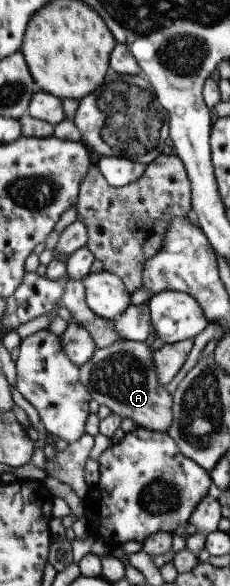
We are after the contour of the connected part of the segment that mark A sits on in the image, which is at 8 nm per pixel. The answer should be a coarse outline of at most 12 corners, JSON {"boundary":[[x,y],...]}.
{"boundary":[[120,339],[78,366],[93,401],[151,431],[172,395],[145,342]]}

